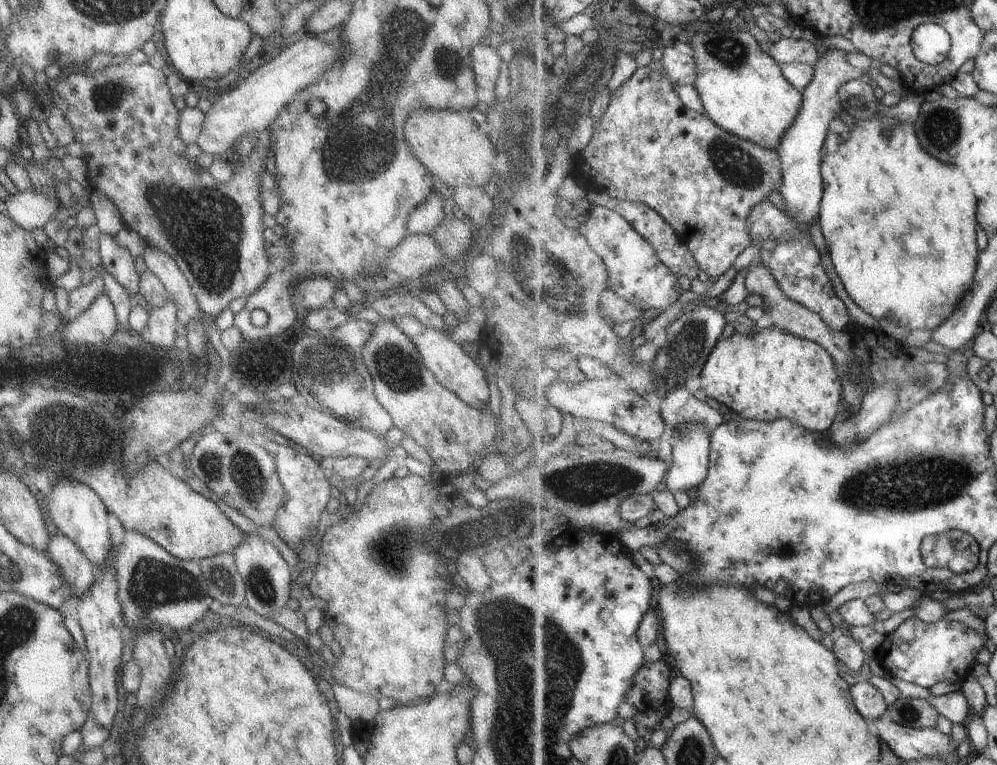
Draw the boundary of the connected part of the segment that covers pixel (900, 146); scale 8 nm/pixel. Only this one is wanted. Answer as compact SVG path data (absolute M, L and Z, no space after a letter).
M880 114L880 118L873 117L864 121L857 121L856 126L851 129L844 138L838 149L826 154L822 162L822 175L826 188L819 211L818 222L828 247L834 270L837 272L848 296L863 311L871 314L877 319L893 319L897 324L909 330L931 329L934 331L940 327L958 307L964 296L970 291L975 282L976 272L979 266L979 255L981 250L977 246L977 223L978 223L978 196L970 178L957 166L947 166L939 160L935 160L928 152L923 150L921 141L914 125L899 122L897 118L887 118Z

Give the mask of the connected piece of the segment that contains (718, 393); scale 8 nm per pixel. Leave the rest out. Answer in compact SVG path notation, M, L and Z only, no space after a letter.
M769 326L767 329L757 328L751 337L734 332L730 337L720 340L700 374L700 388L706 396L725 404L743 419L789 419L814 433L826 433L835 424L837 416L846 410L842 379L834 356L822 344Z

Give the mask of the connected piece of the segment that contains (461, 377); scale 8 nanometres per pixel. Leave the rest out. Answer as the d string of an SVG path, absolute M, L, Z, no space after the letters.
M395 317L394 325L406 334L409 340L416 346L423 366L434 376L434 379L449 389L457 398L467 406L483 409L487 406L488 394L484 372L475 364L473 359L461 349L461 345L452 342L445 331L435 330L423 326L422 322L411 317Z

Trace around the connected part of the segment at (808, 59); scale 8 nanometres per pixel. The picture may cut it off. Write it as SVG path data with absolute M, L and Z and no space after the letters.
M792 38L781 39L775 44L771 44L770 55L781 64L805 63L815 68L819 60L817 45L804 40Z

